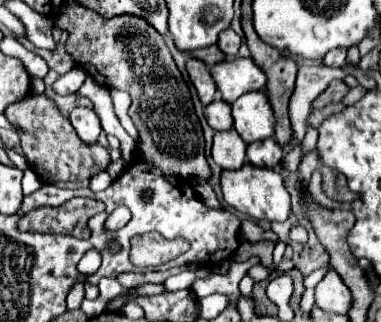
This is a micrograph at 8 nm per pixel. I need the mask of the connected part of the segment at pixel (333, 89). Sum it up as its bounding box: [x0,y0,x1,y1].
[313,80,347,108]

